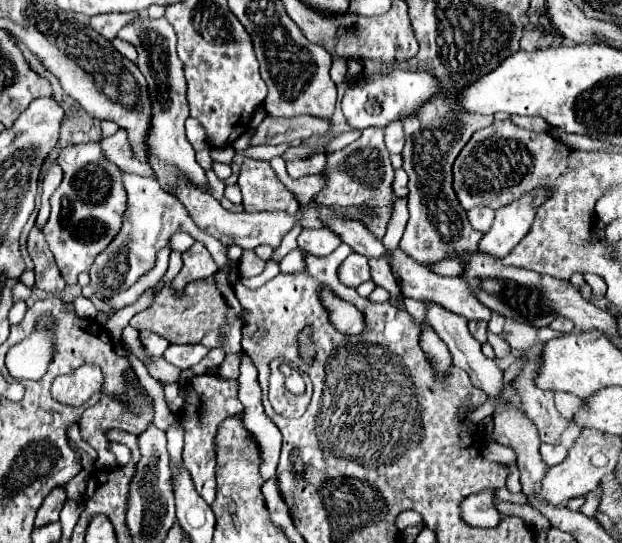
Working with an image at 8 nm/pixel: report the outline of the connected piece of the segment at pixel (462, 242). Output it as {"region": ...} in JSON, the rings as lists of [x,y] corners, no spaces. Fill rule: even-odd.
{"region":[[[440,96],[420,110],[420,116],[406,118],[406,146],[404,146],[404,170],[410,176],[408,188],[408,210],[410,220],[402,236],[400,248],[410,252],[414,260],[424,266],[432,266],[444,258],[456,258],[462,252],[476,252],[482,232],[476,232],[466,216],[466,210],[460,208],[456,192],[452,188],[452,164],[472,134],[480,128],[492,124],[492,116],[468,114],[456,106],[454,96]]]}

